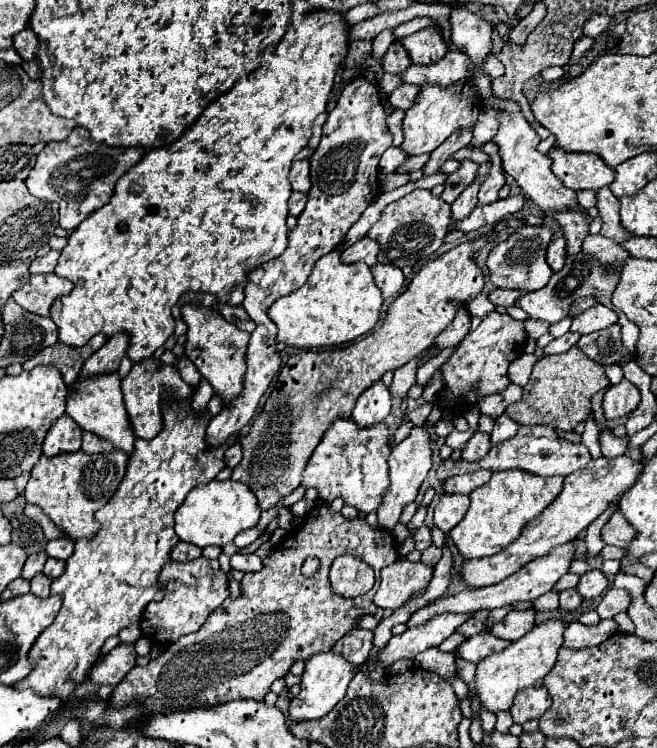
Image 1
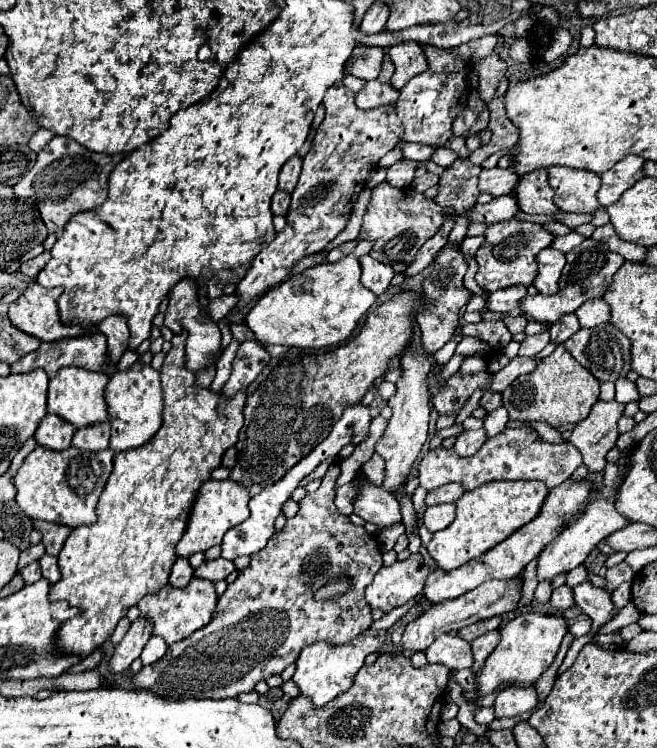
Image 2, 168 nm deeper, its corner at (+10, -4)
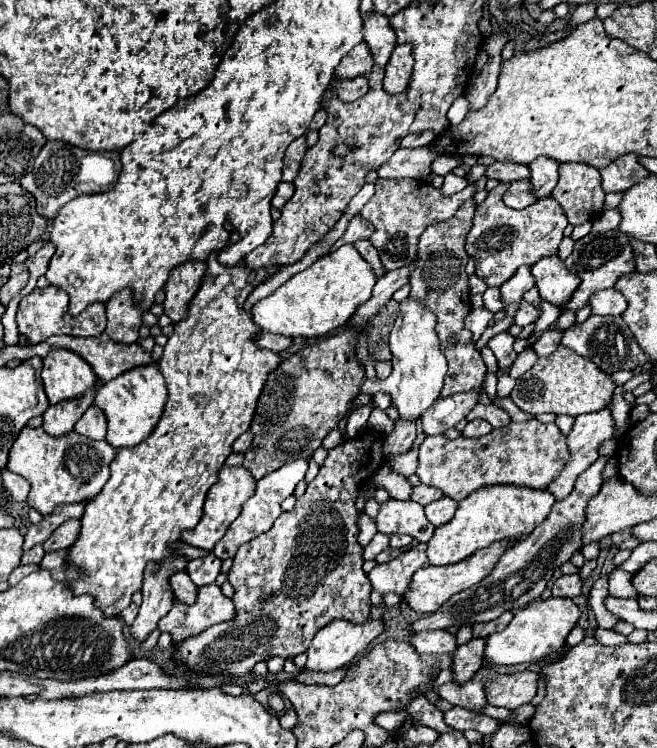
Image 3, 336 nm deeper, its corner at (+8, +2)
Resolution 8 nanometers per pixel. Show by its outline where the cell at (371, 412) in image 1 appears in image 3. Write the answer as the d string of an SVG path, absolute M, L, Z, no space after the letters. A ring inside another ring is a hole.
M310 458L294 460L294 462L286 464L286 466L282 466L280 470L270 472L270 474L264 476L260 482L256 482L256 492L244 502L242 514L232 522L232 526L228 528L228 532L224 534L224 538L216 542L214 554L216 554L220 560L234 558L236 550L238 550L242 544L246 544L246 542L258 538L260 534L264 534L264 532L268 532L268 530L272 528L274 520L282 514L282 508L280 508L282 500L288 498L288 496L294 492L296 484L298 484L300 480L304 480L304 474L306 474L306 470L308 470L308 462L310 462Z

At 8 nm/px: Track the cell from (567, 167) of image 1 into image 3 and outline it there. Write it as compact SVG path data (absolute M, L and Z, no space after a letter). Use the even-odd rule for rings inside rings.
M562 164L552 198L560 202L572 226L592 220L604 206L600 172L586 164Z

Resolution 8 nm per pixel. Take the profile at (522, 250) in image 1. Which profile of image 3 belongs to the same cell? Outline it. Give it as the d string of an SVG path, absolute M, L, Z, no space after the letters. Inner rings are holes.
M500 182L492 188L486 200L476 208L474 226L466 236L466 252L476 262L476 276L486 282L486 286L502 286L510 276L514 276L516 268L522 264L536 264L540 258L554 256L558 252L562 232L568 224L562 206L554 198L542 198L530 208L512 210L502 202L504 192L508 190L508 182Z

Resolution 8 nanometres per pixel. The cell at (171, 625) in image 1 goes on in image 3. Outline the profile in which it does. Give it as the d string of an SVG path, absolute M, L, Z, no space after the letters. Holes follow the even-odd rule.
M208 584L198 590L196 604L188 606L176 600L174 608L158 622L158 628L162 632L168 632L172 636L172 642L178 644L214 624L232 618L234 618L234 602L226 598L216 584Z

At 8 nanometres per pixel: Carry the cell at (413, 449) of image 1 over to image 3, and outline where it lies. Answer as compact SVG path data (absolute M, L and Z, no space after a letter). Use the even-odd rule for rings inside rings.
M406 298L400 302L400 314L390 332L390 350L394 370L386 380L368 380L364 378L360 392L374 396L376 392L388 392L392 396L392 404L398 408L402 420L418 420L422 412L432 406L432 402L440 396L444 376L446 376L446 358L440 350L440 340L436 334L436 318L434 314L414 298Z

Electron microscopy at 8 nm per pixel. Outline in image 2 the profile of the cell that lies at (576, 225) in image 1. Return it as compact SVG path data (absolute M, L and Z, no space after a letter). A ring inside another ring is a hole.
M544 168L534 170L522 178L520 188L516 190L516 198L520 210L526 214L536 212L552 218L562 212L558 206L554 206L554 190L548 186L548 174Z

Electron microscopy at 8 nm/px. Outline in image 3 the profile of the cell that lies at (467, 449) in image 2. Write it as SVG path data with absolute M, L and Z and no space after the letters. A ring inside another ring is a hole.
M472 420L472 422L468 422L466 424L466 428L464 428L464 436L466 438L480 438L480 436L484 436L484 434L488 434L492 430L492 426L486 422L486 420Z

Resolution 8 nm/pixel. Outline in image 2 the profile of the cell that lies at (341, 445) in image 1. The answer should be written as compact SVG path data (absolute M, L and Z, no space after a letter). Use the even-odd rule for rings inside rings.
M356 476L358 496L354 498L354 514L364 522L380 526L392 526L402 520L400 504L394 494L372 484L366 476Z

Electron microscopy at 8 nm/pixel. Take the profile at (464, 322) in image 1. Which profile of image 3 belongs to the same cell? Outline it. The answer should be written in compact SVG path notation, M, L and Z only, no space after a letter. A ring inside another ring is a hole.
M466 200L458 212L444 222L430 224L418 242L418 264L414 272L410 272L410 298L418 298L426 304L428 310L432 310L438 316L436 332L440 338L440 346L444 356L448 358L448 374L444 378L442 396L468 392L472 388L482 386L486 364L480 356L480 352L474 348L472 332L464 328L464 320L470 314L470 288L468 288L468 274L466 274L466 262L468 254L464 250L466 234L472 228L476 204L474 200Z

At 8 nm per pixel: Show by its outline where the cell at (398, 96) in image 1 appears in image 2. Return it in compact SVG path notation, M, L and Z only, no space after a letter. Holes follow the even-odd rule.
M378 80L366 82L366 86L356 94L356 106L358 108L378 108L378 106L390 106L398 98L398 90L390 84L382 84Z

